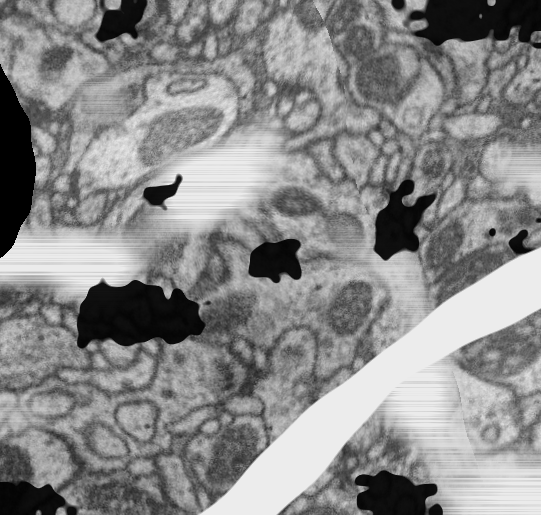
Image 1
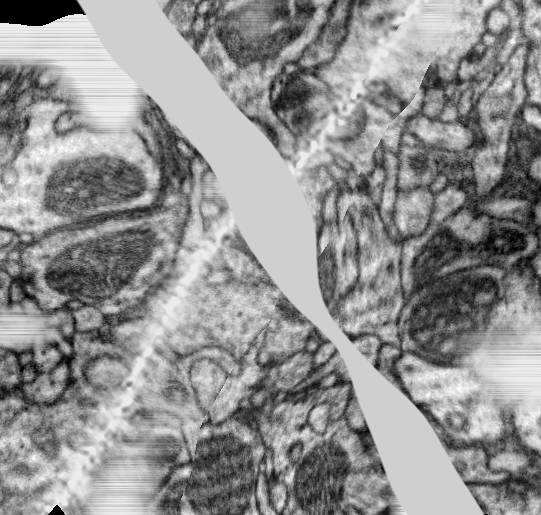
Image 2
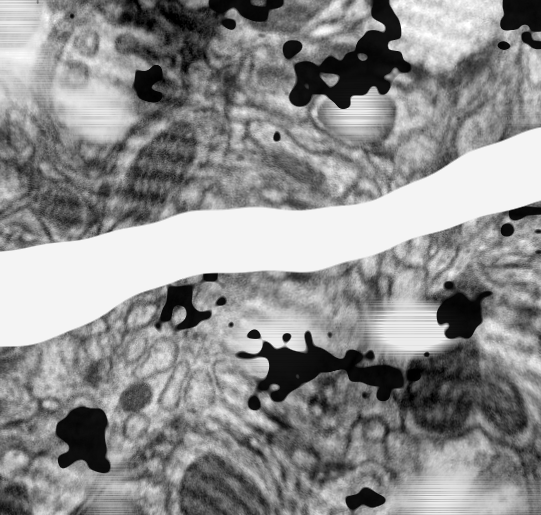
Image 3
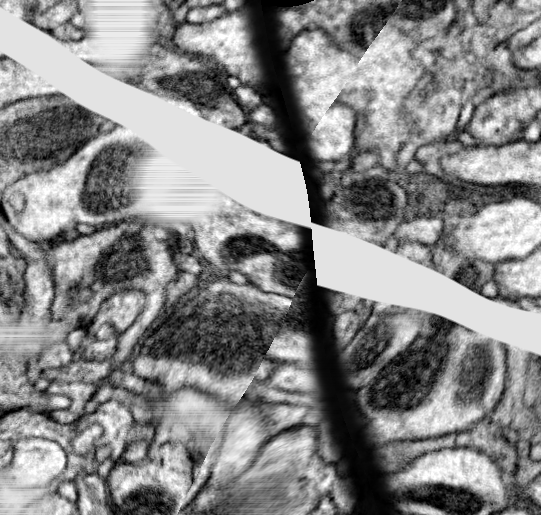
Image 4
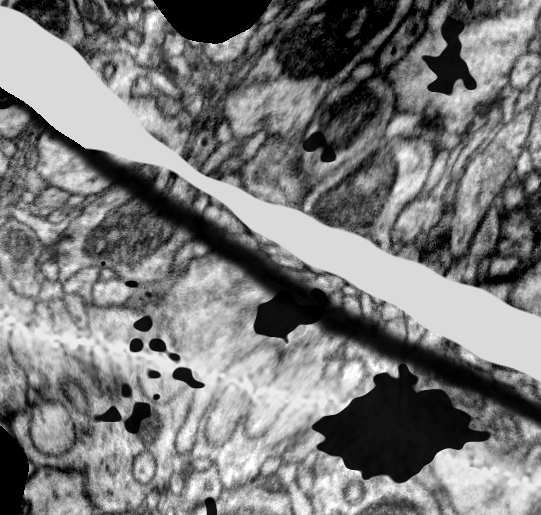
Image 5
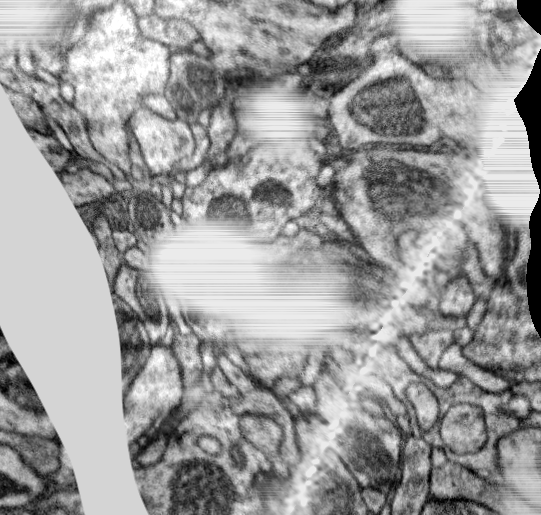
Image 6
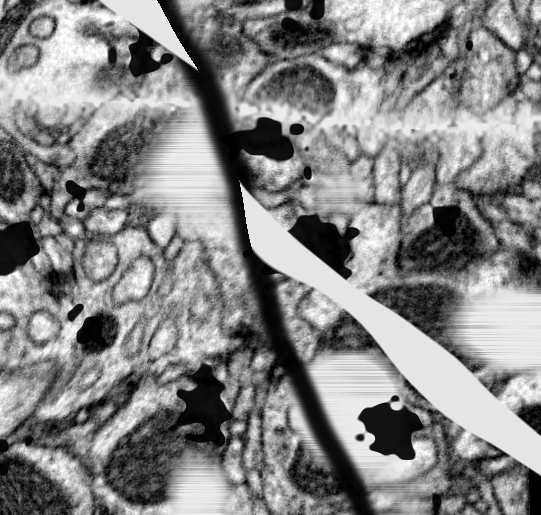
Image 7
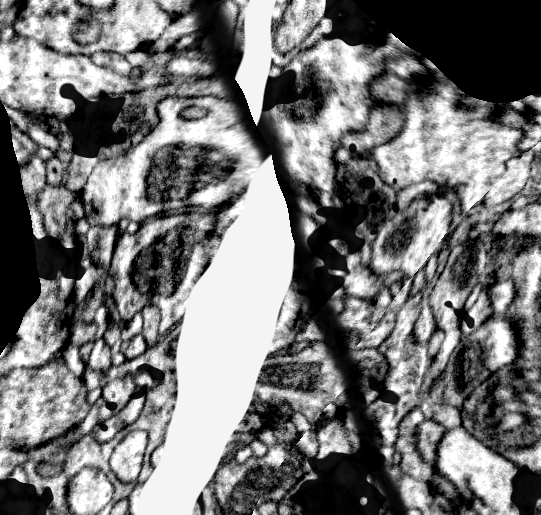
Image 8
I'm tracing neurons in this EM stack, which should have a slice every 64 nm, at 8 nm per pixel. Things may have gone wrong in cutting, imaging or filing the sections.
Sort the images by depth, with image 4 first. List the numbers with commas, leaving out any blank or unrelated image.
4, 6, 8, 1, 2, 5, 3, 7

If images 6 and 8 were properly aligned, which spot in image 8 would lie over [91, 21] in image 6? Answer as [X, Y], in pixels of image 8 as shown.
[464, 114]

